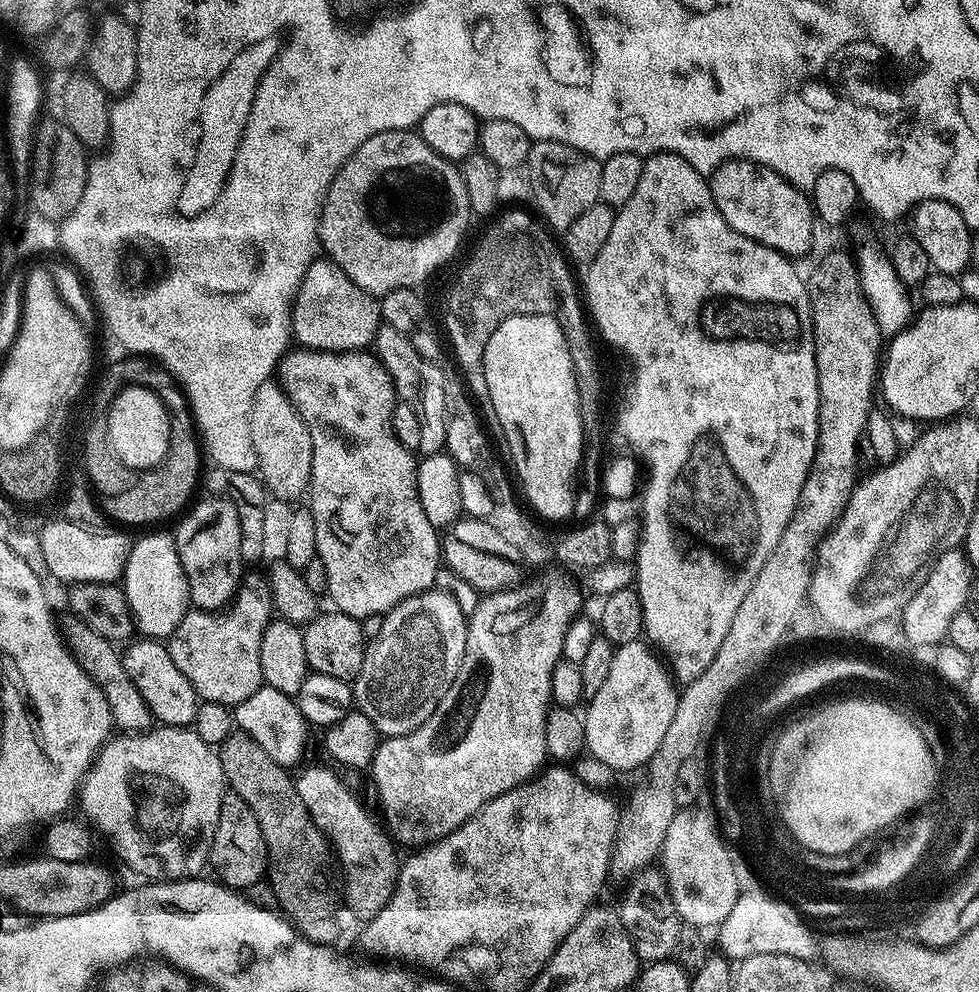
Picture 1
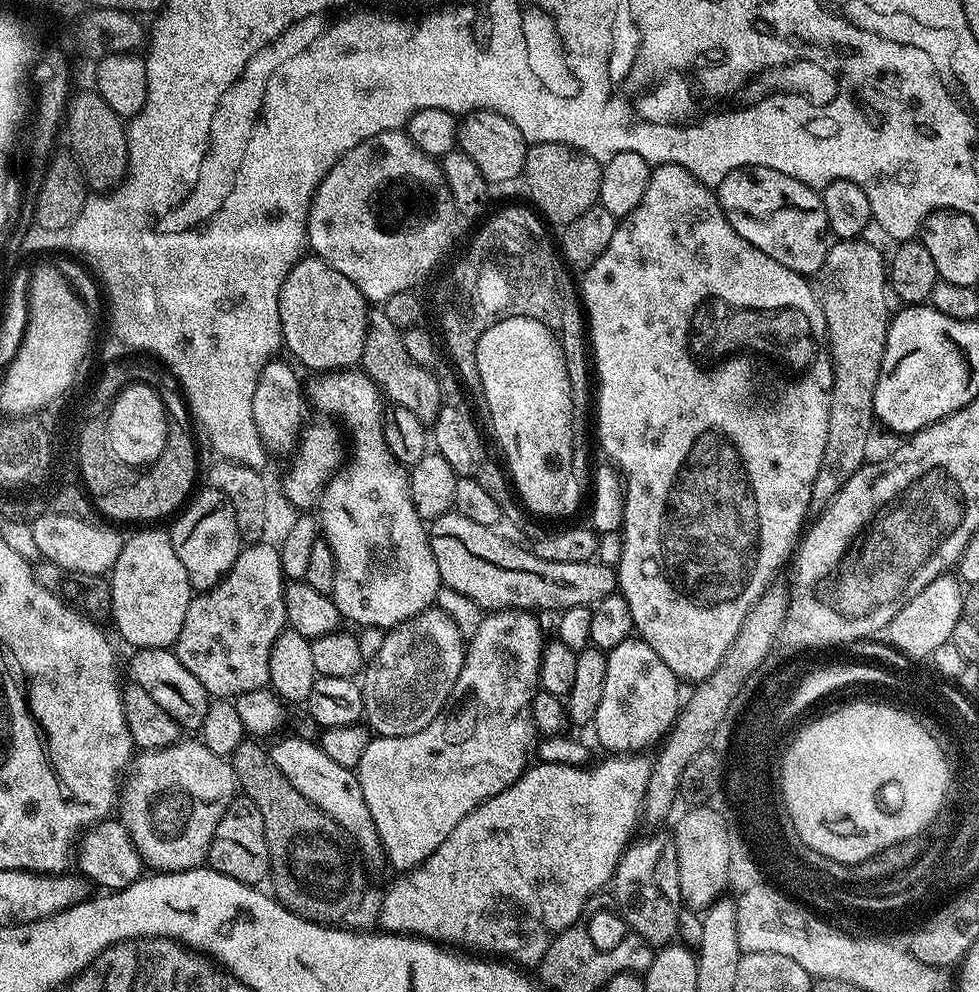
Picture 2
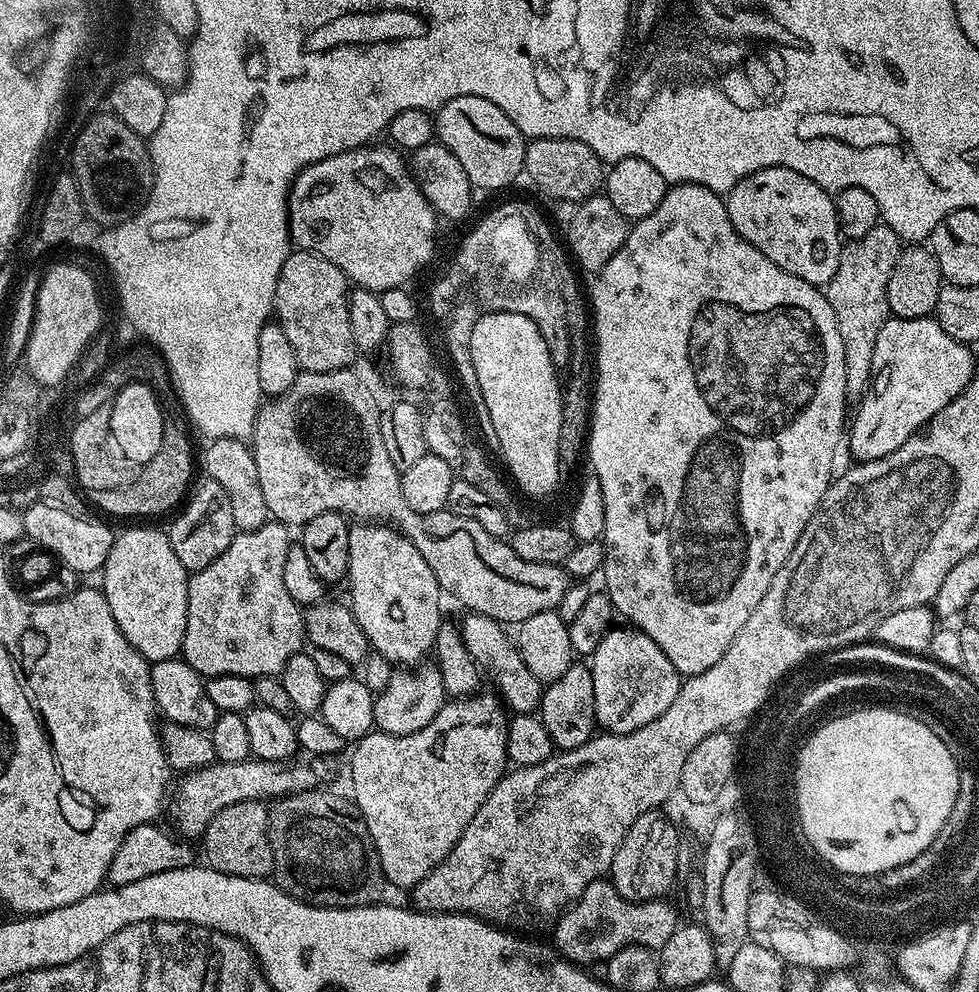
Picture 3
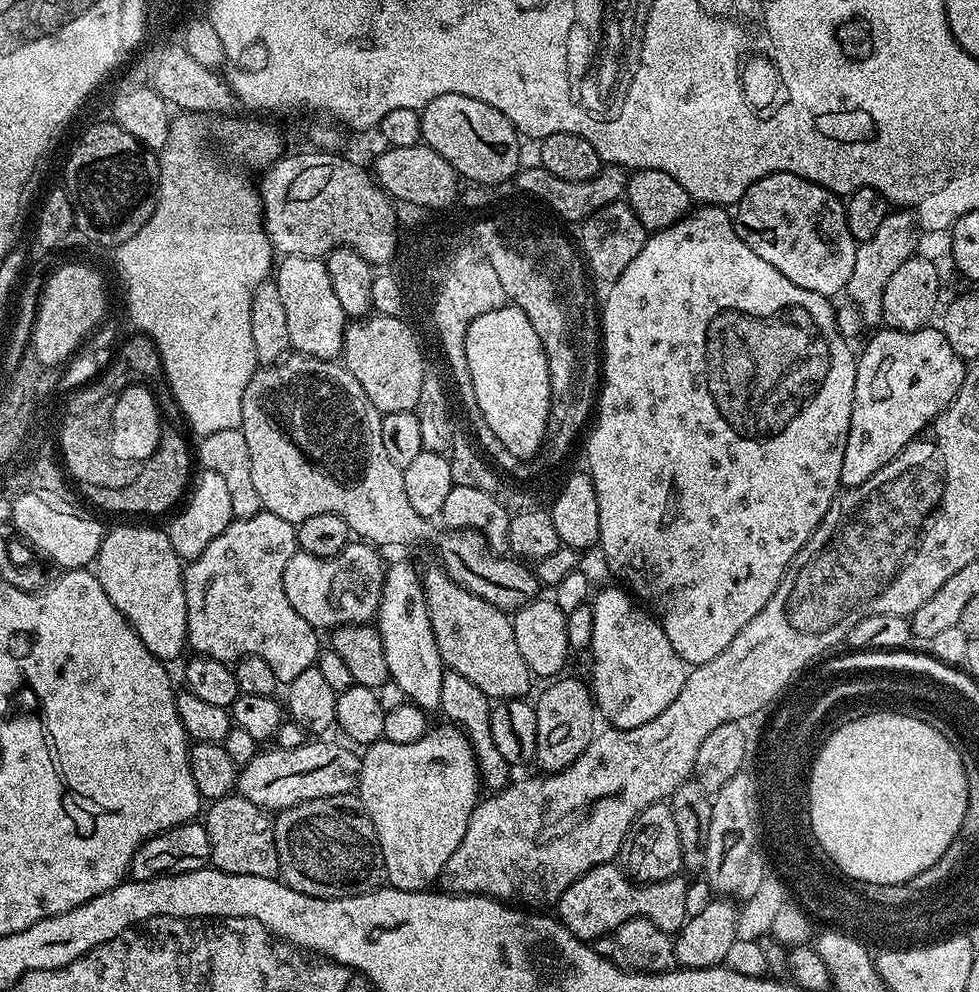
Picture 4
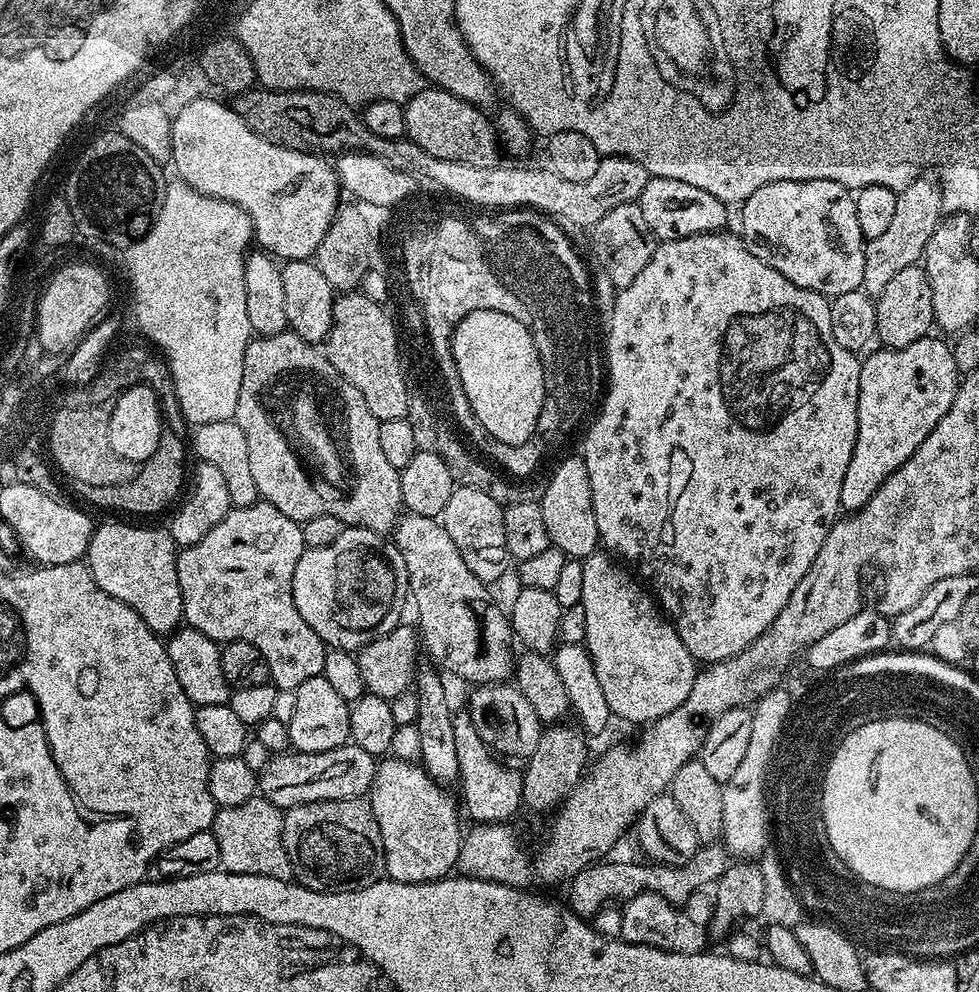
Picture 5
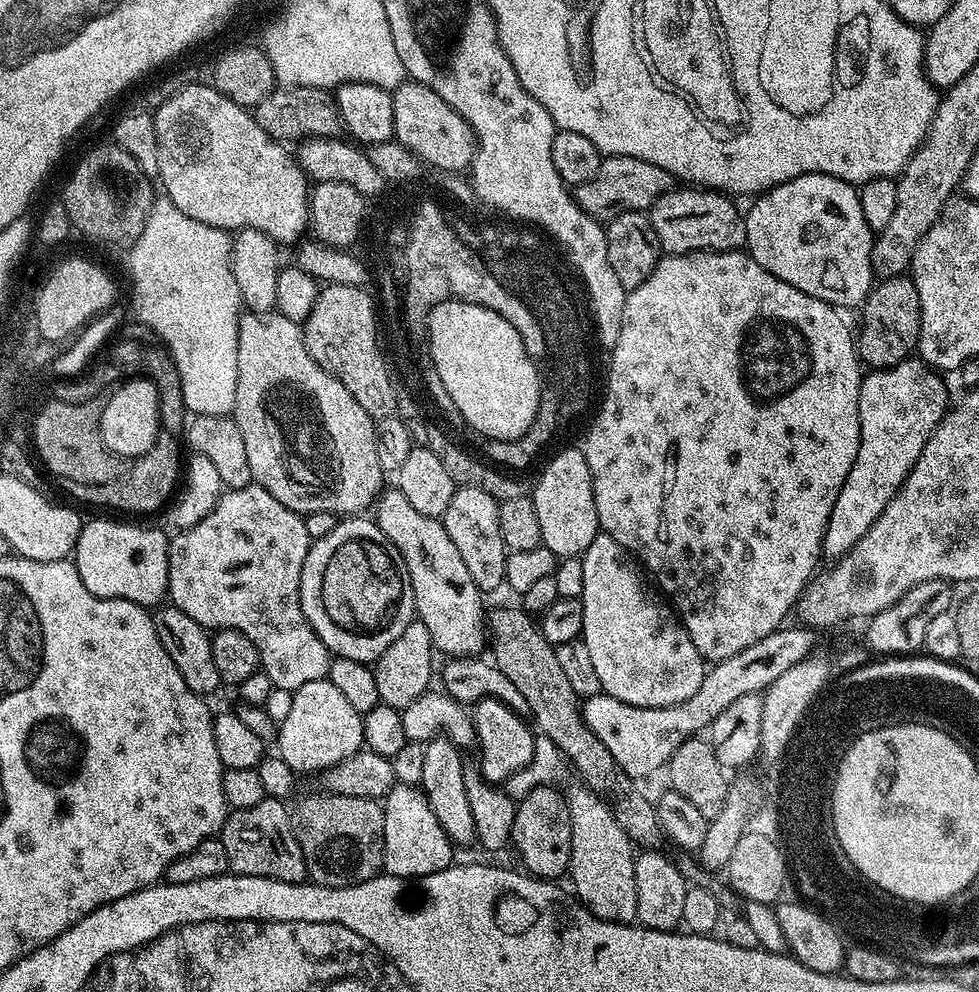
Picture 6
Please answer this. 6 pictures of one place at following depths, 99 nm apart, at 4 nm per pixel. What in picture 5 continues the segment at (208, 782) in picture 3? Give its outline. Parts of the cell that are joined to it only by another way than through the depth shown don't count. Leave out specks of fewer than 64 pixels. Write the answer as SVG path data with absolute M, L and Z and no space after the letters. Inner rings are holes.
M351 742L321 752L289 750L273 755L267 766L258 773L258 792L281 810L306 802L359 800L371 793L377 763L377 757L366 754L362 746Z

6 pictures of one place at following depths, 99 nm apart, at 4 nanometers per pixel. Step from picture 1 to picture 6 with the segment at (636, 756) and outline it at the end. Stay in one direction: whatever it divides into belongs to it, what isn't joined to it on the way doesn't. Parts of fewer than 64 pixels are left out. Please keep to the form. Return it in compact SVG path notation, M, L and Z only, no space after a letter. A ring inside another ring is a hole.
M601 534L594 538L594 542L590 542L582 557L582 594L580 595L584 607L582 639L586 648L590 650L591 661L594 662L595 673L598 674L598 682L605 694L618 698L622 702L630 702L630 706L647 708L674 706L690 698L694 690L702 686L706 661L698 654L694 642L690 642L690 634L680 623L675 611L671 607L663 608L660 605L661 597L655 591L652 593L648 589L643 575L645 576L645 573L637 567L630 553L621 544L614 542L614 538Z

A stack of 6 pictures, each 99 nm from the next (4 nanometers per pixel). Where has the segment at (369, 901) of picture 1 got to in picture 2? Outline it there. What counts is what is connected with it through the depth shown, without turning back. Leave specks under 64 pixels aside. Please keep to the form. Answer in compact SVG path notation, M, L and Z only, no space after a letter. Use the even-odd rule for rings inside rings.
M293 734L284 735L276 738L281 740L270 744L268 753L274 766L278 766L282 774L286 774L290 786L294 786L298 794L302 794L304 798L334 818L361 849L379 849L380 836L376 833L374 818L370 818L370 806L366 806L366 794L362 794L359 775L353 769L338 766L338 762L333 762L322 751L317 741L304 741Z

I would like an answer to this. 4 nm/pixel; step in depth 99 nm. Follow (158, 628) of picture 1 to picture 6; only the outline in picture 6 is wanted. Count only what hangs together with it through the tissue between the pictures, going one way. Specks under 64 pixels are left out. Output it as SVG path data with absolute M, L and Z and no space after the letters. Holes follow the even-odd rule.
M116 520L87 521L80 529L74 563L90 594L129 600L151 609L168 595L168 542L169 537L156 528L139 528Z

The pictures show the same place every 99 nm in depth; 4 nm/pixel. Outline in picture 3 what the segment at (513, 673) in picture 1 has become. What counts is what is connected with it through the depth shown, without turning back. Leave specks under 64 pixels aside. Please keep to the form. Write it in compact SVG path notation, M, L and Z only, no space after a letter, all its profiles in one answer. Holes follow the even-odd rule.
M468 695L449 699L431 722L414 734L395 736L373 730L355 741L352 752L352 792L354 803L370 830L378 850L384 879L396 888L415 888L430 870L442 863L454 850L466 826L478 814L482 802L506 774L508 758L508 721L505 705L499 695Z

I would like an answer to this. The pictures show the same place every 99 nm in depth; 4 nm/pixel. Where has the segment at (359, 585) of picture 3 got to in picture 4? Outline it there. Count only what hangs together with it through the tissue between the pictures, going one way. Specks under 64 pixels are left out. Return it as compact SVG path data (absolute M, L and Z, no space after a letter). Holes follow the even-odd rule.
M404 560L389 568L387 565L382 576L374 627L382 638L382 650L386 650L389 677L398 690L402 690L405 701L416 704L429 714L435 713L442 702L442 680L446 669L438 654L438 642L434 642L434 630L430 626L424 597L424 581L414 565Z

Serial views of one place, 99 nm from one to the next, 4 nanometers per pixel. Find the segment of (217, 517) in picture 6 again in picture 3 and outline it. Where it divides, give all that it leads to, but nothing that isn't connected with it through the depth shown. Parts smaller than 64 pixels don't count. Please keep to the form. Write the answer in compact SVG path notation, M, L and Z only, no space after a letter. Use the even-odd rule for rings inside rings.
M269 522L249 532L237 531L230 546L226 546L210 566L189 575L182 659L201 676L234 674L250 681L260 676L279 677L286 662L305 647L304 613L301 605L290 598L286 582L282 582L282 566L290 547L288 532L289 529L279 522Z

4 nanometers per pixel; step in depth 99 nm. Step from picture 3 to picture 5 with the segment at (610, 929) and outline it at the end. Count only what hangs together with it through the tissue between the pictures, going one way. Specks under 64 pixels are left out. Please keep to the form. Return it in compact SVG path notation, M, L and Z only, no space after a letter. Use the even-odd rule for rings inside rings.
M723 843L703 845L684 864L657 864L643 862L644 864L631 864L628 860L616 860L613 864L593 862L587 868L567 881L568 897L566 903L574 914L590 918L600 908L605 907L617 896L620 902L634 898L642 892L653 892L666 902L683 906L690 894L707 889L715 885L721 874L728 868L730 857ZM708 884L708 885L707 885Z

